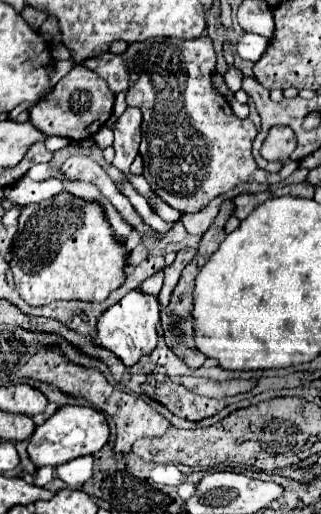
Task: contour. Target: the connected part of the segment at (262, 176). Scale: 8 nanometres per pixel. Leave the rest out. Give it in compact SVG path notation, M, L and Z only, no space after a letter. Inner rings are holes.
M201 36L195 40L175 40L175 38L151 38L145 42L133 42L127 46L123 54L105 52L85 62L87 68L99 72L99 76L107 78L111 92L125 92L127 104L137 106L143 112L143 140L141 140L141 156L143 156L143 176L151 184L151 188L175 210L181 214L193 214L203 210L211 200L221 196L223 192L235 188L243 182L257 184L277 184L285 180L299 164L287 166L279 174L261 170L251 156L251 142L257 136L253 122L239 120L229 102L223 100L211 88L211 72L215 70L215 52L209 36ZM131 74L137 74L137 80L131 84Z

